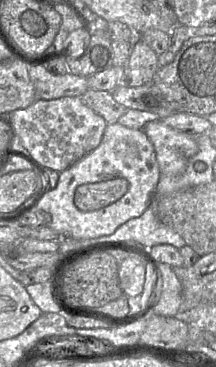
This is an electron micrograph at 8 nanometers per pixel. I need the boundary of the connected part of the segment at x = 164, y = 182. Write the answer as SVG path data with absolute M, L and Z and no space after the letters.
M161 120L148 122L143 127L143 132L154 146L160 170L155 198L160 192L168 196L187 190L183 189L183 173L198 152L198 135L177 131Z

